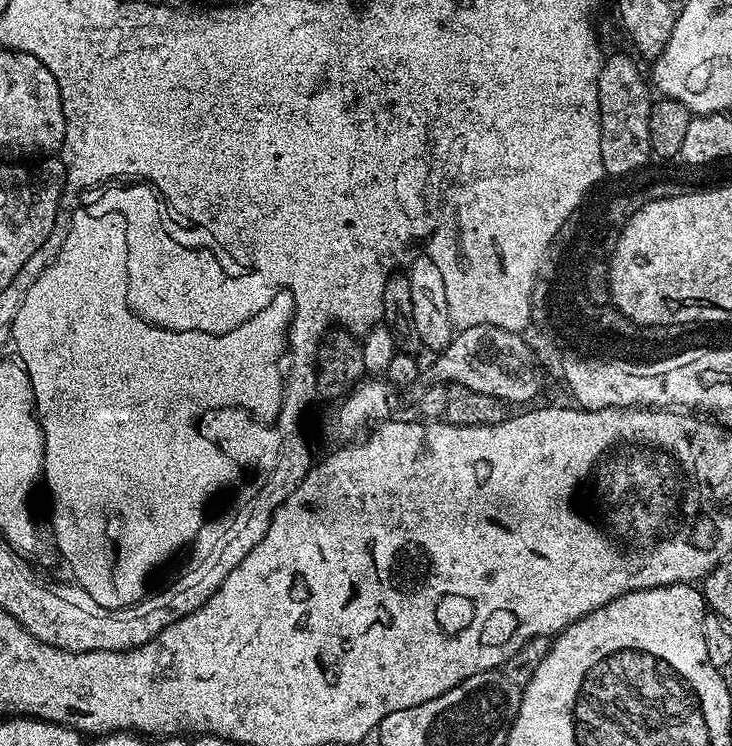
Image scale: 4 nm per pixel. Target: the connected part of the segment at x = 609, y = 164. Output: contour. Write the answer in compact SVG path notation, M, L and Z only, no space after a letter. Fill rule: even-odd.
M624 52L603 57L598 74L598 110L602 166L611 176L628 176L653 159L650 146L650 110L654 103L649 81ZM648 88L649 92L648 93ZM652 95L652 96L651 96Z

